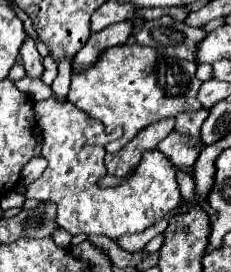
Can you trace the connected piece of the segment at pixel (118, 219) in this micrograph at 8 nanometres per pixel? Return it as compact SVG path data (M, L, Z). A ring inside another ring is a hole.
M54 98L34 102L34 114L44 132L42 156L48 160L48 168L40 180L24 188L24 196L52 200L58 206L56 222L72 236L104 234L116 240L124 234L144 232L182 202L172 162L160 150L146 152L134 176L124 184L116 188L98 188L98 178L106 175L105 146L110 141L110 134L106 134L100 120L88 118L88 114L72 102L58 102Z

